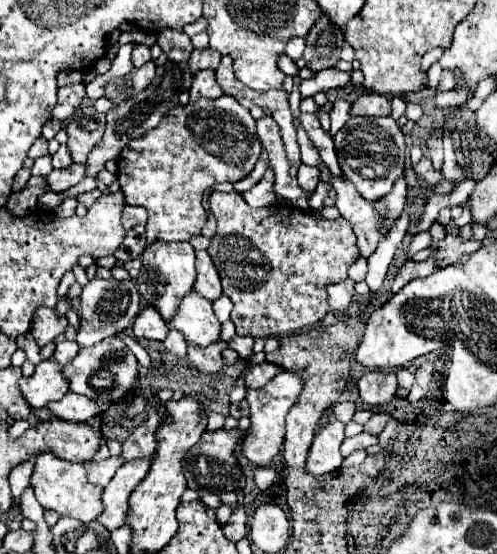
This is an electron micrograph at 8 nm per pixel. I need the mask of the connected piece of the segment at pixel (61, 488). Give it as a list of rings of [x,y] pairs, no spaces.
[[[52,451],[38,453],[36,467],[30,477],[30,485],[32,485],[40,505],[44,509],[54,509],[62,517],[74,517],[74,519],[88,523],[88,521],[94,521],[94,515],[102,513],[102,503],[100,503],[102,489],[88,481],[84,465],[60,459]]]

